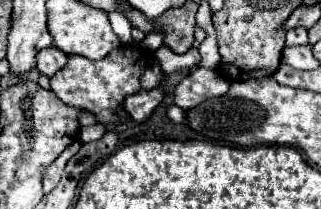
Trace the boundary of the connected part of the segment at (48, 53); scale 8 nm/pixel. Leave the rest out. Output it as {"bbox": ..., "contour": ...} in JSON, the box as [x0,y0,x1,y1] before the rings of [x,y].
{"bbox":[36,46,66,76],"contour":[[[56,46],[42,48],[36,54],[36,66],[46,76],[52,76],[56,70],[60,70],[64,66],[64,62],[66,62],[66,54],[62,50],[58,50]]]}

